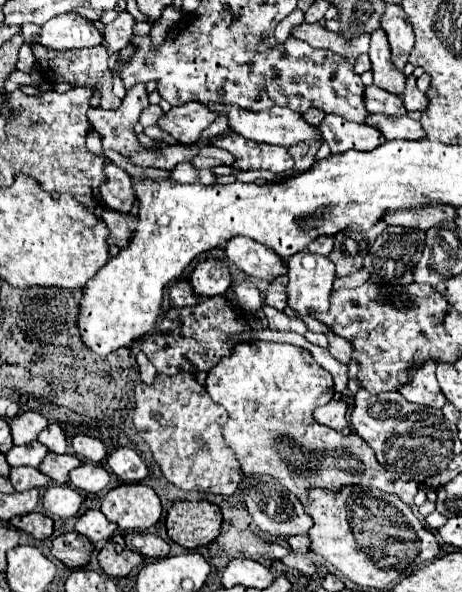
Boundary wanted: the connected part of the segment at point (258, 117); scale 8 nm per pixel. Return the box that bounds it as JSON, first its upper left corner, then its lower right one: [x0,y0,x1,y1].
[210,106,324,148]

